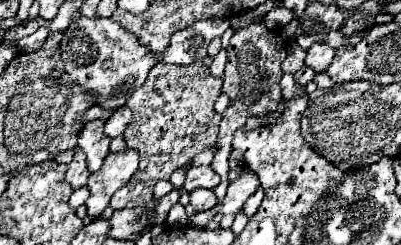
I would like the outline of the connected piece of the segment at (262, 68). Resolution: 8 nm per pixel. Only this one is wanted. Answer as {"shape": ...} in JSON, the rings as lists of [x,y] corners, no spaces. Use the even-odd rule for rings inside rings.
{"shape":[[[250,24],[242,30],[236,30],[232,40],[230,40],[230,48],[226,48],[228,52],[228,62],[226,62],[226,72],[224,72],[224,86],[222,92],[226,92],[230,96],[230,106],[226,108],[226,112],[222,114],[222,122],[220,122],[220,132],[218,132],[218,140],[214,144],[216,152],[212,158],[210,168],[222,178],[220,186],[214,190],[218,204],[224,200],[226,188],[228,188],[228,156],[232,152],[232,136],[238,128],[244,126],[244,122],[250,116],[262,116],[268,112],[274,112],[280,100],[280,78],[282,78],[282,60],[286,58],[286,46],[284,40],[278,32],[268,30],[264,24]]]}

